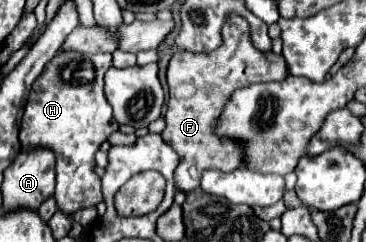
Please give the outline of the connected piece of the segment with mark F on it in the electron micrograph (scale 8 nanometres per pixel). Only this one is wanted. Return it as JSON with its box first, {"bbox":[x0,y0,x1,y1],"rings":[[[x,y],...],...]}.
{"bbox":[160,16,288,194],"rings":[[[230,16],[226,30],[224,30],[224,44],[222,48],[218,48],[218,52],[210,52],[210,56],[198,56],[192,52],[176,52],[168,64],[168,88],[170,88],[170,100],[168,100],[168,110],[166,110],[166,128],[160,134],[162,140],[166,140],[166,144],[170,144],[176,154],[180,156],[180,162],[176,166],[176,188],[184,194],[196,190],[200,186],[200,178],[204,170],[236,170],[242,166],[242,146],[234,140],[222,140],[218,136],[212,134],[212,122],[220,116],[226,100],[230,100],[230,94],[236,88],[242,86],[250,86],[254,82],[272,82],[272,80],[282,80],[288,74],[286,62],[282,60],[282,56],[276,56],[274,52],[270,54],[262,54],[258,52],[252,42],[250,42],[250,34],[248,34],[248,24],[246,20],[242,20],[240,16]]]}

